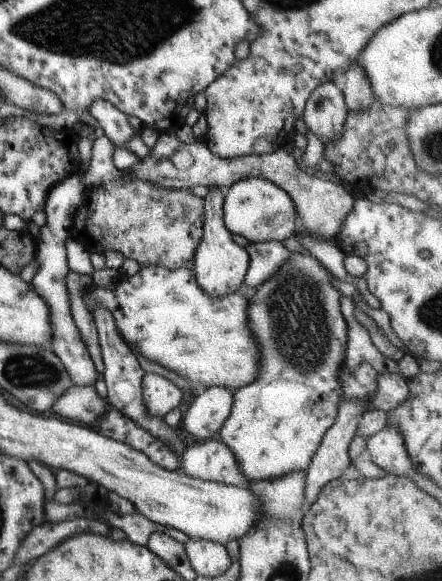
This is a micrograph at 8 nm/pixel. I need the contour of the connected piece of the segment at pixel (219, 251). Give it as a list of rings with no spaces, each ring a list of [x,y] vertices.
[[[215,185],[207,187],[203,199],[204,219],[200,241],[197,243],[192,266],[195,282],[201,290],[211,298],[230,295],[244,282],[248,267],[248,254],[232,241],[230,232],[222,221],[222,200],[224,190]]]

